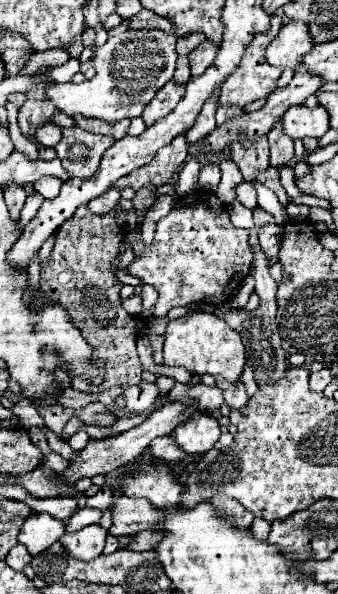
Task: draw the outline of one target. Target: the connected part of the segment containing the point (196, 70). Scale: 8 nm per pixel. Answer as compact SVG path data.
M205 40L203 44L199 44L199 48L195 48L195 52L189 54L189 66L191 66L191 76L199 76L207 70L207 66L213 64L215 56L217 56L219 48L213 46L209 40Z

